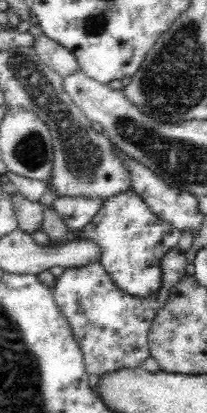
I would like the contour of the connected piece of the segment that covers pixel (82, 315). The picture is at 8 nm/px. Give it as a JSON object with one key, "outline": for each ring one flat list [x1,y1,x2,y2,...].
{"outline":[[179,248,162,258,162,286,160,292,150,297,132,297,124,294,108,277,104,268,93,263,84,267,64,269,52,288,55,305,67,319,74,337,79,341,88,377,104,376,120,369,139,368,151,357,148,344,150,327,156,314,169,301,172,287,186,277,186,256]]}

